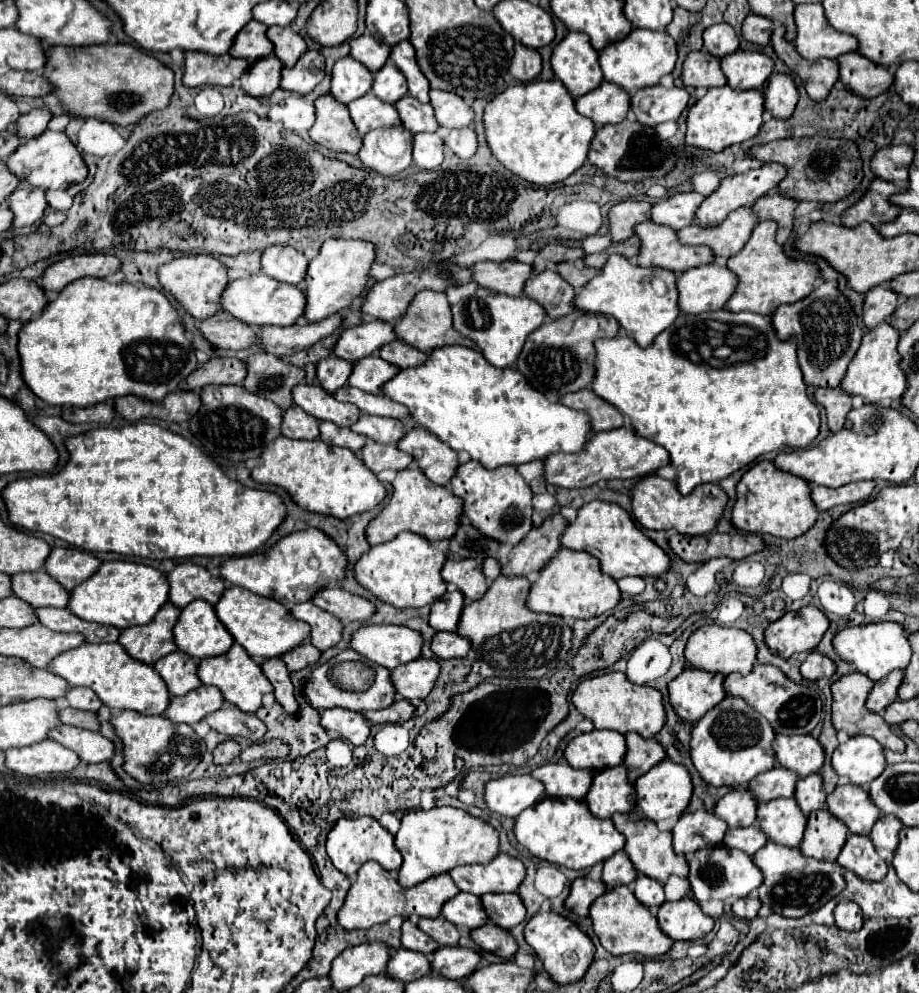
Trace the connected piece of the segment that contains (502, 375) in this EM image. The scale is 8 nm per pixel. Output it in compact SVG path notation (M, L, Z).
M441 347L429 353L427 361L419 367L401 369L385 387L383 393L393 401L409 407L411 415L421 427L437 435L455 451L467 451L471 459L479 461L485 469L501 465L521 465L535 459L547 459L551 453L579 453L589 441L593 431L591 419L583 411L569 409L561 403L549 403L543 393L533 389L521 371L493 367L481 351L469 347Z

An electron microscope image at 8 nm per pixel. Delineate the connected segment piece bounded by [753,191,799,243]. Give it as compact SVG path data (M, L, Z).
M771 193L771 195L765 195L761 197L753 209L755 213L759 215L759 219L773 219L779 223L779 229L777 229L777 241L779 243L785 243L793 231L793 221L795 221L795 207L799 205L799 201L787 197L787 195L781 195L781 193Z

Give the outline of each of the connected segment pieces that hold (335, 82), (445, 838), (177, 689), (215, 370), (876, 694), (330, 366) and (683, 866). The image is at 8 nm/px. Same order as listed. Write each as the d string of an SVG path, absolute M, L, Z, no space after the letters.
M347 55L347 57L339 59L333 65L333 71L331 71L331 95L337 101L349 103L349 101L369 93L371 85L373 85L371 73L365 69L365 65L361 65L353 57Z
M433 807L429 811L413 809L401 819L401 827L395 835L395 847L403 855L397 881L407 889L429 877L447 873L453 867L489 863L497 855L499 833L489 823L483 823L455 807Z
M175 651L175 653L159 659L153 667L165 679L167 689L173 697L187 695L191 689L199 689L203 685L197 675L199 659L195 659L183 651Z
M213 357L203 363L187 381L183 381L181 389L201 391L205 385L243 385L247 377L247 365L235 357Z
M891 671L887 677L879 679L869 697L867 697L867 709L873 713L881 713L887 705L891 705L897 699L897 689L901 685L903 671Z
M335 355L329 359L323 359L317 365L317 379L321 387L327 389L329 393L335 393L339 387L343 387L351 373L353 373L353 363L339 359Z
M627 813L627 815L615 815L611 817L615 829L625 835L625 847L623 851L627 853L627 857L631 859L631 863L635 865L637 873L643 873L659 883L665 883L669 879L669 875L679 875L679 877L687 877L689 873L689 865L687 859L683 855L675 855L671 849L671 833L669 831L659 831L657 825L653 821L647 821L647 817L643 815L635 815L635 813Z

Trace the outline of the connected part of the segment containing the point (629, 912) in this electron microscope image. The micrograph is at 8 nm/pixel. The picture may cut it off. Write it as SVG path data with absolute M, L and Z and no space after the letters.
M615 887L611 891L605 891L589 909L589 917L593 921L593 931L599 937L601 945L611 953L611 955L643 955L643 957L659 957L665 955L673 939L667 937L659 925L655 915L649 913L645 905L639 905L635 901L635 895L631 887Z

